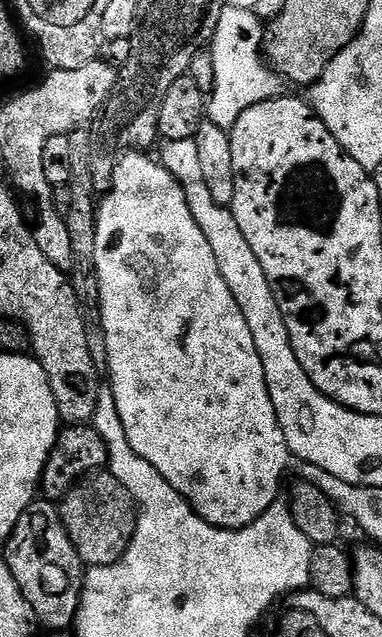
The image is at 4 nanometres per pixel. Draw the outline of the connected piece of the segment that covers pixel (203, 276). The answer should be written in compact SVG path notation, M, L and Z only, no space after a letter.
M140 150L129 151L116 163L112 187L103 193L96 209L96 222L95 261L101 284L102 326L106 332L109 355L107 375L112 378L110 387L118 406L118 418L122 418L122 430L126 430L130 446L134 446L136 453L142 454L142 458L146 458L146 462L150 462L150 466L154 466L154 470L158 470L158 474L162 474L162 478L166 478L166 482L170 482L170 486L174 486L174 490L178 490L178 494L182 494L182 498L186 498L188 505L206 522L219 528L250 526L250 522L259 518L271 504L277 503L280 483L285 483L282 469L289 451L286 434L282 434L282 426L278 426L278 414L274 414L274 402L270 402L270 390L266 390L262 358L258 358L254 334L250 334L246 317L242 310L238 310L238 302L234 302L234 294L230 294L230 286L226 286L222 270L218 270L218 258L214 258L214 250L210 250L210 242L206 242L202 226L198 226L198 222L194 222L194 214L190 214L182 186L159 159L151 160Z

